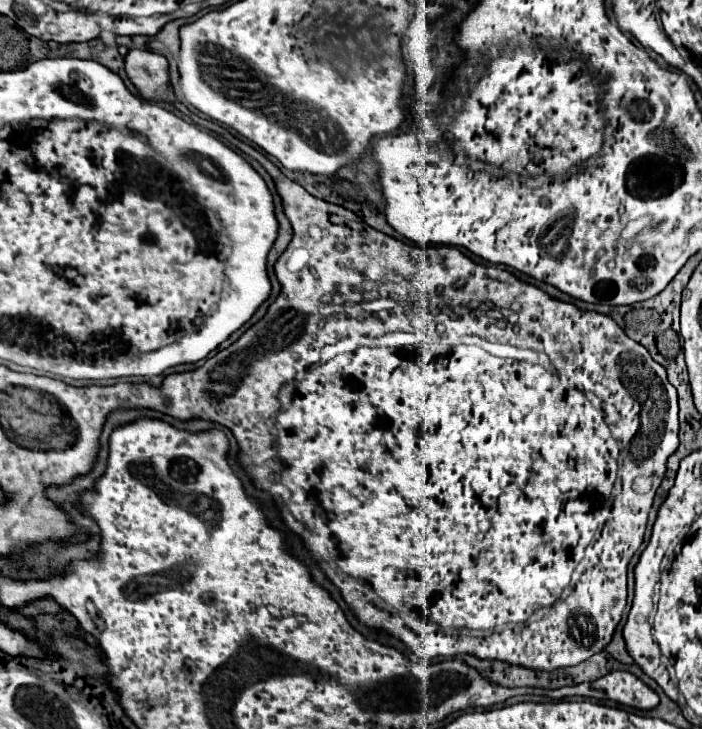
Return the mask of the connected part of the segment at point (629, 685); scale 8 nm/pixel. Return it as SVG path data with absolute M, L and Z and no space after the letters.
M611 671L591 683L579 683L571 689L557 689L557 699L563 699L567 695L611 699L615 703L641 711L655 709L659 705L659 695L629 671Z

